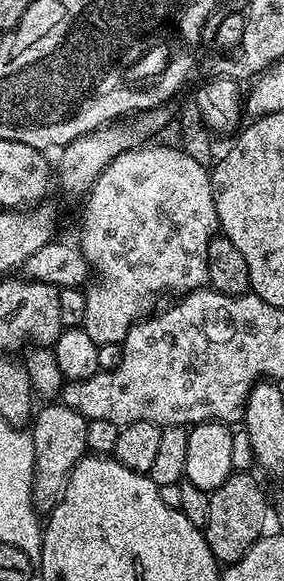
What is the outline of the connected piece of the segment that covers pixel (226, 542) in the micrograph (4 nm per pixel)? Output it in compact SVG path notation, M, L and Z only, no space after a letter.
M233 472L218 489L208 495L210 513L202 528L204 539L217 563L237 562L265 533L264 521L268 518L268 502L264 490L248 472Z

